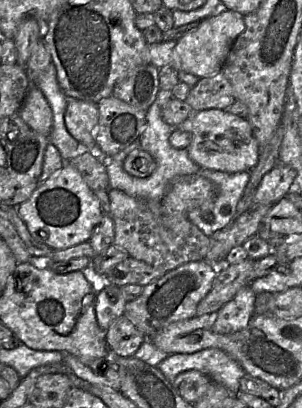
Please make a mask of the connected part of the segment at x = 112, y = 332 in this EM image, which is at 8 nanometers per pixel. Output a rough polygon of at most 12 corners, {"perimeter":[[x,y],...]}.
{"perimeter":[[125,315],[107,329],[108,348],[134,356],[147,339]]}

